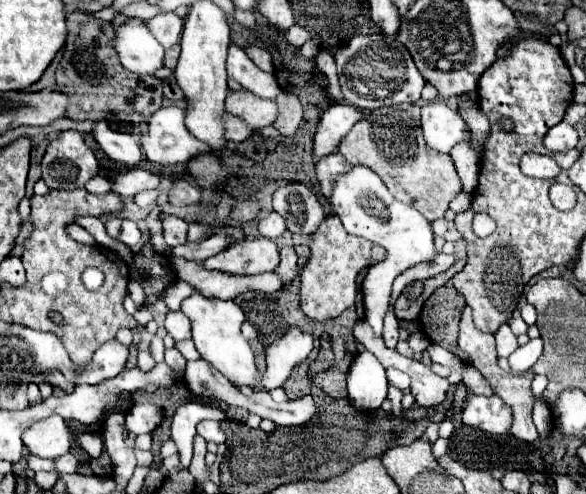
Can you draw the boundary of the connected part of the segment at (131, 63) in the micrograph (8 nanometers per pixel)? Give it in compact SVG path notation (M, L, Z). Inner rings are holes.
M129 20L117 30L115 48L121 58L121 64L135 74L155 74L163 68L165 48L145 30L141 20Z

